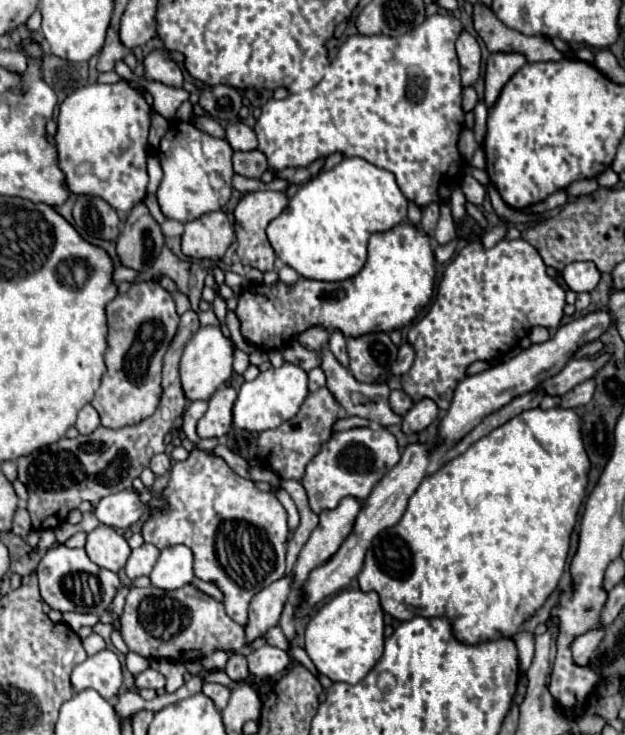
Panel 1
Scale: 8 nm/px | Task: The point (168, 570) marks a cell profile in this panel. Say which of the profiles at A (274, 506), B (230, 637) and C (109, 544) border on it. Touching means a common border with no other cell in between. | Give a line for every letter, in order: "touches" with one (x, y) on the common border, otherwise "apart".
A: touches (191, 552)
B: touches (171, 589)
C: apart

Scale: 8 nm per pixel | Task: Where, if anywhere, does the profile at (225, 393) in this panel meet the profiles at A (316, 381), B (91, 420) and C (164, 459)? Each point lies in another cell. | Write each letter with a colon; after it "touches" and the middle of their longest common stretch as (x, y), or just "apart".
A: apart
B: apart
C: apart

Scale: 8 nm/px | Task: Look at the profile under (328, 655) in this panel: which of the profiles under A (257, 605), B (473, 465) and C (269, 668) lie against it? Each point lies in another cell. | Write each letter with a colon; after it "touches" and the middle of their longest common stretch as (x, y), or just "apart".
A: apart
B: touches (378, 597)
C: apart

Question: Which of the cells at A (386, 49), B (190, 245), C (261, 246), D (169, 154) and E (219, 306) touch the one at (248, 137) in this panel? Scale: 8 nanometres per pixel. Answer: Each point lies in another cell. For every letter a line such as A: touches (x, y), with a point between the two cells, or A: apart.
A: touches (256, 137)
B: apart
C: apart
D: touches (229, 144)
E: apart

